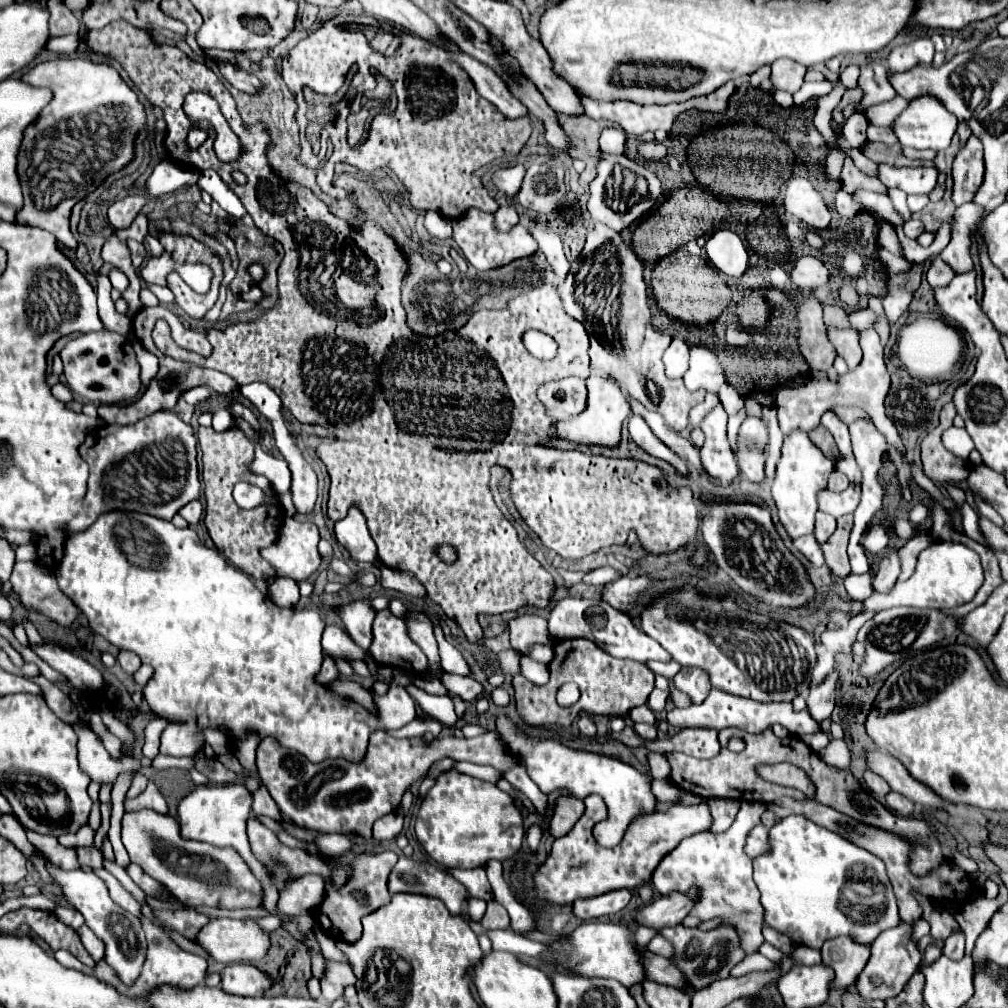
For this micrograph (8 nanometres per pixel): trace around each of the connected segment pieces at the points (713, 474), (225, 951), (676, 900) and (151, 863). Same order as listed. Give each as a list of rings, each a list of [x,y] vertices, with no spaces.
[[[716,405],[702,423],[706,441],[700,447],[700,459],[704,473],[712,485],[730,487],[738,475],[736,459],[726,439],[726,411],[722,405]]]
[[[212,919],[198,931],[196,943],[218,963],[252,963],[270,947],[268,933],[254,921]]]
[[[694,891],[690,893],[672,893],[668,897],[656,897],[654,903],[646,905],[636,913],[636,923],[660,931],[662,927],[678,925],[688,915],[694,905]]]
[[[150,809],[142,811],[126,811],[122,819],[122,843],[130,855],[130,859],[144,869],[146,875],[162,883],[174,897],[190,907],[196,905],[210,905],[210,907],[224,907],[224,909],[258,909],[262,907],[264,889],[262,883],[254,877],[248,863],[236,849],[230,847],[212,847],[200,841],[186,841],[178,833],[178,821],[170,815],[160,815]]]

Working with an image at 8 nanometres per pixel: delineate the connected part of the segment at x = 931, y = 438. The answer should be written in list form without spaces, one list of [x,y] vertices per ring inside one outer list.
[[[952,403],[942,407],[940,413],[940,425],[928,433],[921,442],[921,461],[926,477],[930,477],[936,483],[960,483],[970,473],[970,463],[954,457],[940,441],[940,435],[944,429],[952,425],[952,419],[956,415],[956,409]]]

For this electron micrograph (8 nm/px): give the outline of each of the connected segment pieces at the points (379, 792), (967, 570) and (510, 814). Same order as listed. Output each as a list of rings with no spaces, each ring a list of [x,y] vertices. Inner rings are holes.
[[[384,731],[370,735],[368,753],[362,763],[348,763],[346,759],[326,759],[322,763],[310,763],[304,755],[280,747],[274,739],[266,737],[256,751],[258,775],[278,809],[286,819],[298,827],[316,833],[342,833],[372,837],[372,825],[376,819],[392,813],[400,805],[404,791],[420,777],[428,773],[428,767],[438,759],[454,759],[454,755],[466,755],[466,761],[478,765],[490,765],[500,773],[506,773],[516,765],[516,757],[506,747],[498,733],[482,733],[478,737],[448,737],[426,743],[416,739],[394,739]]]
[[[934,541],[920,553],[914,575],[908,581],[896,583],[896,587],[886,595],[874,593],[872,597],[868,597],[862,603],[862,613],[880,611],[888,607],[900,607],[900,605],[930,607],[930,609],[956,607],[956,605],[972,601],[980,583],[982,583],[982,567],[980,567],[978,553],[954,541]]]
[[[448,769],[436,779],[420,805],[416,817],[416,839],[442,867],[476,869],[484,867],[490,859],[512,859],[520,851],[524,823],[514,799],[500,791],[496,783]]]

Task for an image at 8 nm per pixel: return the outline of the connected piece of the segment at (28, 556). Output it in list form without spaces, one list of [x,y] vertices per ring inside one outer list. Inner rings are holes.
[[[30,543],[30,545],[18,545],[16,547],[16,559],[18,561],[36,561],[38,553],[34,549],[34,543]]]

